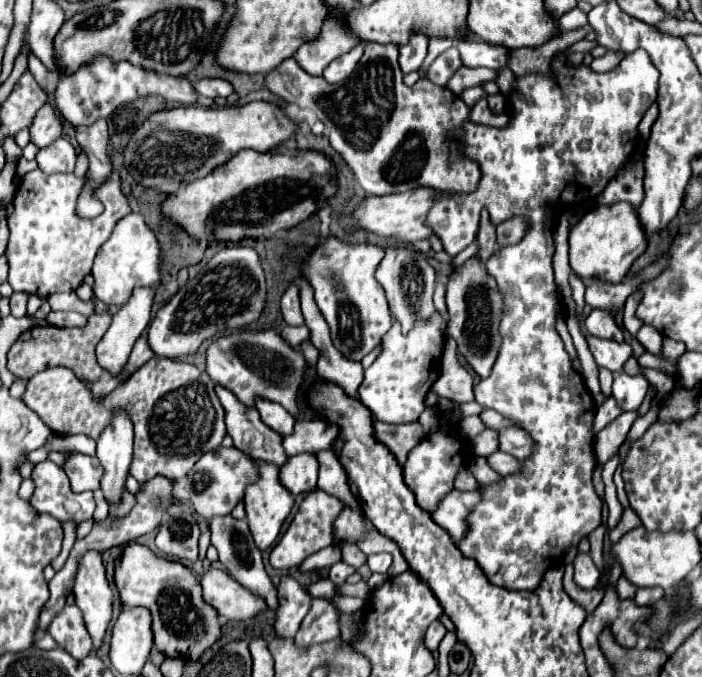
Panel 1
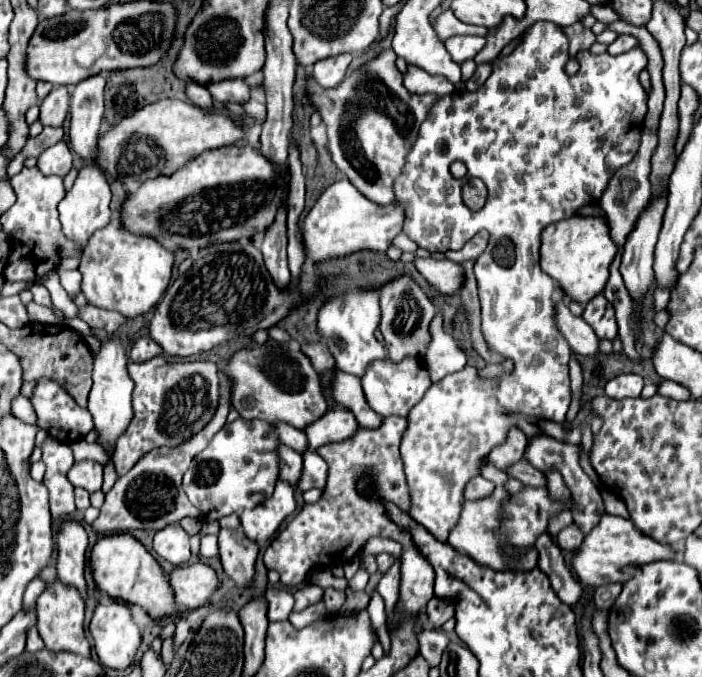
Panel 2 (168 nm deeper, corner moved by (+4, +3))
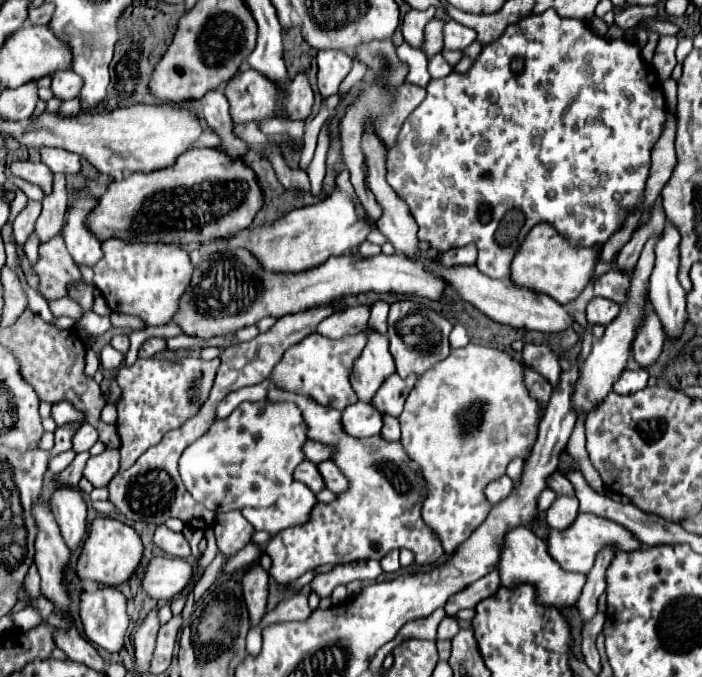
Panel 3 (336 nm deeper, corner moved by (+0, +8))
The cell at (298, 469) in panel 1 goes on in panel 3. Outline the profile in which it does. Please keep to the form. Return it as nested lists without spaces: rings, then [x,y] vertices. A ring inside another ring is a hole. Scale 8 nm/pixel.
[[[322,461],[316,467],[318,467],[318,471],[326,483],[326,489],[330,489],[332,493],[342,493],[348,487],[346,477],[338,471],[338,467],[332,461]]]

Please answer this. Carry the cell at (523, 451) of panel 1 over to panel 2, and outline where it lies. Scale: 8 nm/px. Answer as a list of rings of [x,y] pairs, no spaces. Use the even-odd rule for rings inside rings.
[[[536,436],[536,438],[530,438],[530,440],[528,440],[528,446],[526,446],[524,456],[526,456],[526,460],[528,460],[534,468],[538,468],[538,470],[542,470],[542,472],[552,472],[552,470],[556,470],[556,472],[562,474],[562,478],[564,478],[564,482],[566,482],[566,486],[568,486],[568,490],[572,492],[572,498],[574,498],[574,502],[576,502],[574,522],[578,522],[578,526],[582,528],[582,532],[592,530],[592,526],[598,524],[600,516],[606,514],[606,510],[604,510],[604,502],[602,502],[602,496],[600,496],[596,484],[590,480],[590,476],[588,476],[588,474],[580,468],[580,464],[578,464],[578,448],[572,446],[572,444],[558,442],[558,440],[550,438],[550,436]]]

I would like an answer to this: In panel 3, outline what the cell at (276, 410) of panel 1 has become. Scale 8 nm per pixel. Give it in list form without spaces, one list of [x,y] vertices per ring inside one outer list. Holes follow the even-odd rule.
[[[308,439],[306,445],[304,445],[304,455],[306,455],[306,459],[310,459],[312,463],[320,463],[320,461],[330,459],[330,453],[332,453],[330,447],[326,447],[326,445],[318,443],[318,441],[312,441],[312,439]]]

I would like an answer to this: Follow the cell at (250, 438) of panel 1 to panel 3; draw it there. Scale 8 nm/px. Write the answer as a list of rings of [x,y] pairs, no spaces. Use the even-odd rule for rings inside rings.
[[[304,459],[302,465],[298,465],[298,469],[294,471],[294,479],[300,481],[300,483],[304,483],[314,493],[324,487],[324,481],[322,481],[316,465],[312,461],[308,461],[308,459]]]

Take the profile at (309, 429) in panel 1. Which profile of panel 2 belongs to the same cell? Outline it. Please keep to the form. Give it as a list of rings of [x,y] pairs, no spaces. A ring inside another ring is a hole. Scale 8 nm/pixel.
[[[330,410],[310,428],[306,428],[310,450],[316,450],[328,442],[344,442],[350,440],[358,432],[360,424],[350,410]]]

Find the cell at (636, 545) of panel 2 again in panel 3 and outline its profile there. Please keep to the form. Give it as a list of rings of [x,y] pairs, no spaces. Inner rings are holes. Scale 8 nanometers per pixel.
[[[580,513],[578,519],[572,523],[572,527],[568,527],[566,531],[552,529],[548,535],[548,553],[552,555],[554,561],[558,561],[558,565],[564,571],[572,571],[572,573],[588,575],[590,569],[594,567],[596,555],[600,553],[600,549],[606,549],[606,547],[614,547],[616,551],[636,551],[642,547],[642,543],[616,521],[604,519],[592,513]]]

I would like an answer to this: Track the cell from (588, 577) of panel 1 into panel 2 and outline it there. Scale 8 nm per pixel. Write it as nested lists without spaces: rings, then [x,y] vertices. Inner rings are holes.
[[[572,522],[570,526],[566,526],[566,528],[562,528],[562,530],[558,532],[558,536],[556,536],[558,546],[560,546],[562,550],[566,550],[566,552],[574,550],[574,546],[578,546],[578,542],[582,542],[582,538],[584,538],[584,534],[582,534],[582,530],[580,530],[574,522]]]

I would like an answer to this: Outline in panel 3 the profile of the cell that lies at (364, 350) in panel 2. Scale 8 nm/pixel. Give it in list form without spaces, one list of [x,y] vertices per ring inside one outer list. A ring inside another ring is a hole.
[[[366,327],[366,347],[354,363],[350,373],[350,383],[360,401],[370,403],[372,395],[378,391],[382,381],[396,371],[394,359],[388,351],[388,337]]]

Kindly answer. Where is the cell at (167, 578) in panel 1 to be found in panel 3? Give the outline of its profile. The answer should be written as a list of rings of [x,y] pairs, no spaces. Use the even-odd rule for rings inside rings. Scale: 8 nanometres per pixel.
[[[94,519],[90,535],[84,543],[84,549],[80,553],[78,559],[78,575],[82,581],[96,581],[108,587],[116,587],[122,585],[126,581],[130,581],[132,575],[136,575],[136,571],[140,569],[140,561],[142,561],[142,553],[144,553],[144,545],[142,539],[138,537],[138,533],[116,519]]]

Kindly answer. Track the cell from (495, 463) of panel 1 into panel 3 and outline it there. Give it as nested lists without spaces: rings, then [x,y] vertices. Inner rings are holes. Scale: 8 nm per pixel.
[[[558,471],[552,473],[552,475],[550,475],[550,481],[546,481],[546,483],[548,483],[548,487],[550,487],[556,495],[574,495],[574,487],[572,487],[570,481],[568,481],[564,475],[560,475]]]

